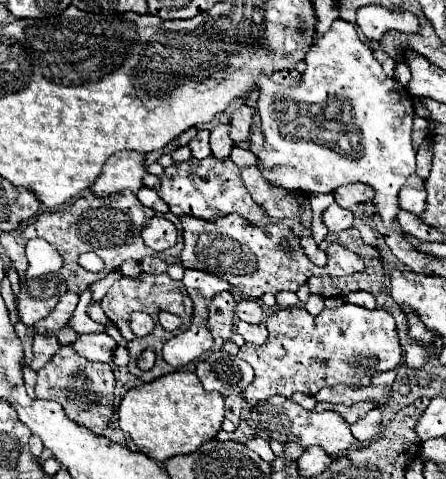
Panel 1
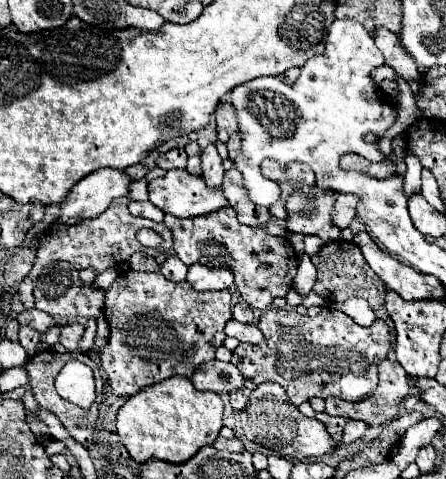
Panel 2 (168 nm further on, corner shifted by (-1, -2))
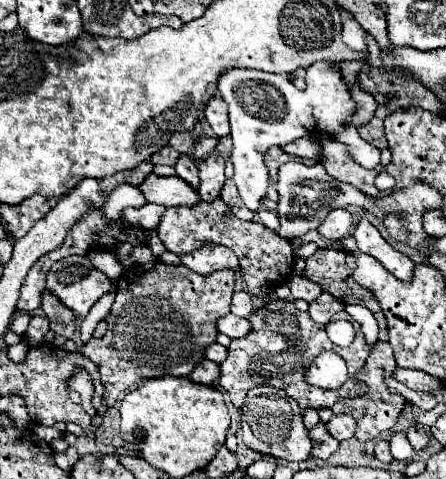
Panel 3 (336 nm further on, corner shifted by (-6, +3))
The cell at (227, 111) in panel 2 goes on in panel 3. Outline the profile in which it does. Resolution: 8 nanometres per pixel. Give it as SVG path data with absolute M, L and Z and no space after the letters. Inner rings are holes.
M213 97L205 107L205 117L209 125L213 127L217 137L229 135L229 115L227 115L227 103L223 97Z

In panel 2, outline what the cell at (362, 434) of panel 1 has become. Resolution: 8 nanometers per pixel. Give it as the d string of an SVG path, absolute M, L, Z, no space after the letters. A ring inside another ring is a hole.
M348 420L344 426L344 432L342 432L342 442L344 444L356 442L364 432L366 432L366 424L362 424L360 420Z

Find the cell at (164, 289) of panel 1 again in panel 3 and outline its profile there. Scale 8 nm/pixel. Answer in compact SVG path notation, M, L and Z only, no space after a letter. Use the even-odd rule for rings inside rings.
M153 261L153 263L147 263L147 265L133 265L131 269L127 269L123 273L123 277L117 281L117 293L115 293L115 303L111 307L111 313L107 315L107 323L109 323L109 329L107 333L101 337L101 339L95 339L91 337L91 341L87 345L83 345L83 353L99 367L99 373L101 373L101 381L105 385L105 401L111 405L119 399L121 393L125 391L131 391L131 389L137 389L143 381L147 379L155 379L155 377L163 377L163 375L177 375L177 377L189 377L191 371L203 361L203 351L213 345L217 341L217 319L223 317L223 315L229 315L231 313L231 295L233 295L233 271L217 271L217 273L211 273L211 275L199 275L183 265L165 265L165 263L159 263L159 261Z

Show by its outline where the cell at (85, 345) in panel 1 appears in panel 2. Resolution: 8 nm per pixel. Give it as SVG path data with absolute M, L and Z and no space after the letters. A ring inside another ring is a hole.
M78 322L60 326L60 344L62 344L68 352L76 352L78 342L80 342L80 338L82 338L82 332L84 332L84 326L78 324Z

